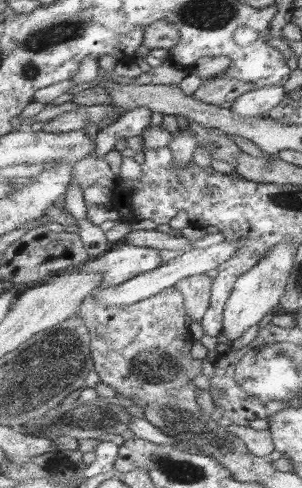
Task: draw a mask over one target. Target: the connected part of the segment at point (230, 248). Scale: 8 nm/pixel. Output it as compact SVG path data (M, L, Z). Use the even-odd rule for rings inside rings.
M226 240L221 243L208 246L206 248L192 248L186 250L184 254L169 260L160 268L140 274L136 278L128 279L118 286L108 287L106 289L95 289L90 297L98 303L110 307L126 307L137 304L138 302L152 298L152 296L161 294L162 291L170 287L175 287L182 279L190 276L206 275L211 270L218 269L222 263L229 261L236 255L238 247L244 244L236 244L236 242L228 242Z

